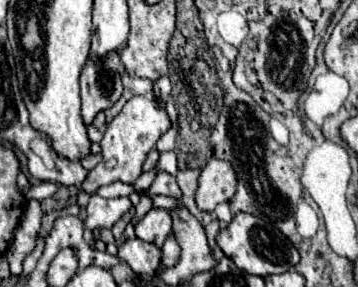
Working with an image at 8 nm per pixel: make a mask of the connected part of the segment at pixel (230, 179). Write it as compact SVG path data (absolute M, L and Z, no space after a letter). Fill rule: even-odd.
M212 158L200 174L198 208L212 212L220 202L228 202L234 196L234 188L238 188L234 168L230 168L226 160Z

